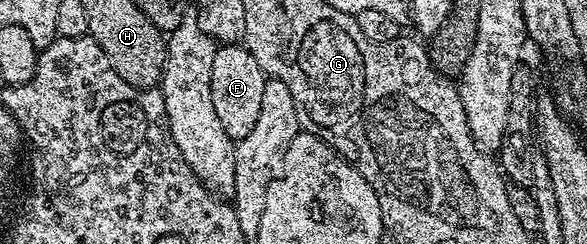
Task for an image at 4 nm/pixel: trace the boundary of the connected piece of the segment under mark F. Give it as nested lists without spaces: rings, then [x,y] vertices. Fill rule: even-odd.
[[[230,43],[217,46],[212,66],[210,97],[214,101],[214,113],[218,113],[218,122],[222,129],[234,141],[239,141],[254,129],[258,113],[262,109],[262,89],[266,76],[258,61],[248,52],[247,46]]]

